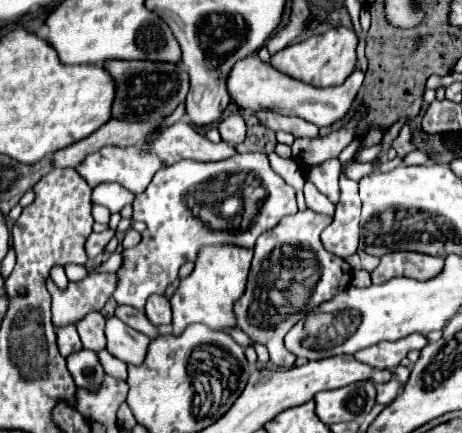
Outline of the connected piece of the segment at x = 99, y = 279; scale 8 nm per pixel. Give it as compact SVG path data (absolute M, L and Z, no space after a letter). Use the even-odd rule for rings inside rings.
M97 273L69 283L67 289L59 289L49 277L46 286L52 298L52 322L59 328L77 323L91 311L101 311L113 295L117 279L115 273Z

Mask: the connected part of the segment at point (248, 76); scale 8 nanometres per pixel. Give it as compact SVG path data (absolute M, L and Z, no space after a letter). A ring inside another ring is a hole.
M249 55L247 59L241 59L239 63L235 63L227 79L227 87L229 87L229 95L233 97L233 101L243 109L251 109L253 113L275 111L279 115L291 115L291 117L305 119L309 123L315 123L317 127L327 127L347 115L363 81L364 74L357 69L343 85L321 89L321 87L301 83L299 79L291 79L289 75L275 71L269 63L263 63L257 55Z

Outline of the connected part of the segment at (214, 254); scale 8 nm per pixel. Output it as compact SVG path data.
M235 245L203 247L203 251L195 261L193 273L179 283L179 289L171 297L171 307L173 307L171 333L181 335L185 327L193 323L201 323L213 331L237 327L233 303L245 293L251 259L253 259L251 249L241 249Z

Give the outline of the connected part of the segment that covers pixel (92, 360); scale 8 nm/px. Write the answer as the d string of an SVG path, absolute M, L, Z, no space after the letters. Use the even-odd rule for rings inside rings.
M81 349L71 359L67 359L67 369L75 381L77 389L99 391L105 379L105 369L97 357L97 353Z

